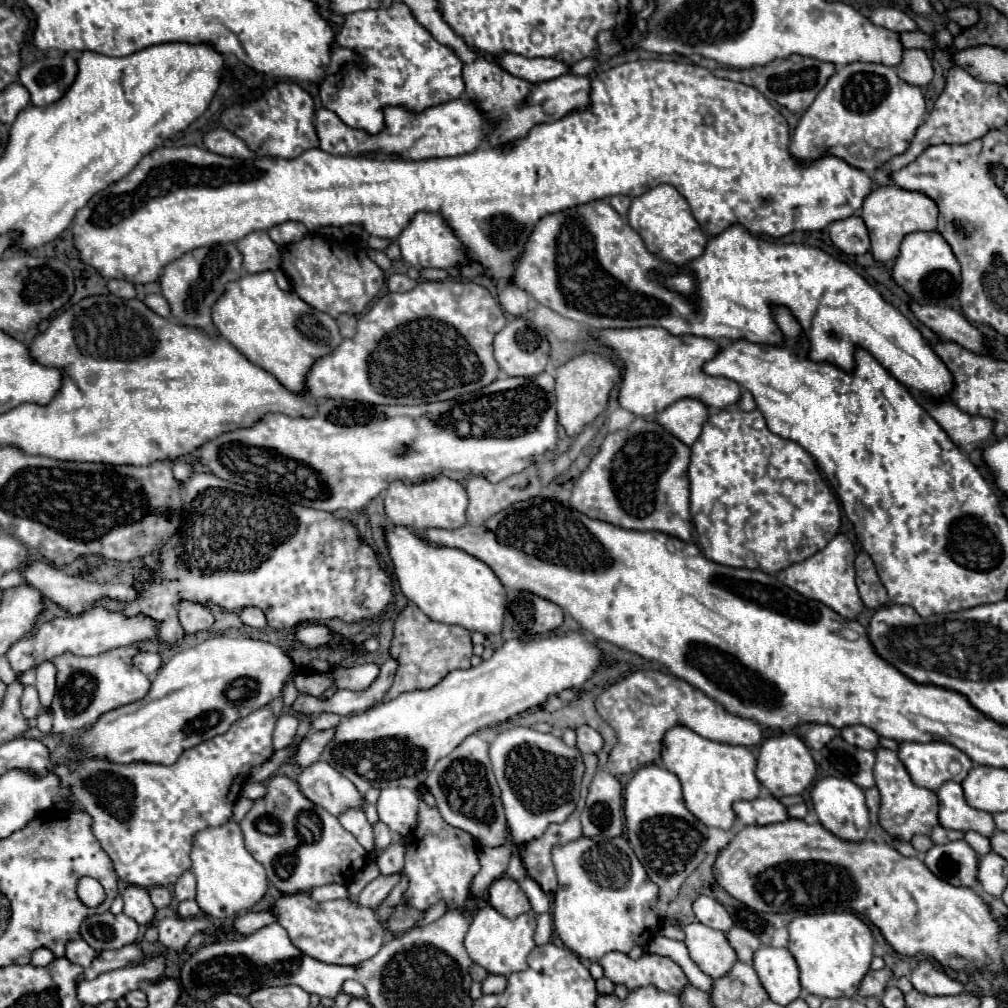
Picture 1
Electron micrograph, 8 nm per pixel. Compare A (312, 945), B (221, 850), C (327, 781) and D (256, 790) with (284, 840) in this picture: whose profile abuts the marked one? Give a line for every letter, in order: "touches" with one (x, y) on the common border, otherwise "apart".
A: touches (295, 893)
B: touches (252, 855)
C: touches (314, 803)
D: touches (263, 796)

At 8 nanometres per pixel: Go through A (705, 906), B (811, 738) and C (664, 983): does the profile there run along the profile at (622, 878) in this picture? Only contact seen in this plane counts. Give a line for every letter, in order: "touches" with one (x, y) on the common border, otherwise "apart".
A: apart
B: apart
C: touches (612, 951)

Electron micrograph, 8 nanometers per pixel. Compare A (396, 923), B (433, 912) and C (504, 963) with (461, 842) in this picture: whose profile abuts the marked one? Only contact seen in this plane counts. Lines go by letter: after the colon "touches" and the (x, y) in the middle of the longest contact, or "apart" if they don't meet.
A: touches (412, 907)
B: touches (436, 903)
C: touches (477, 908)

